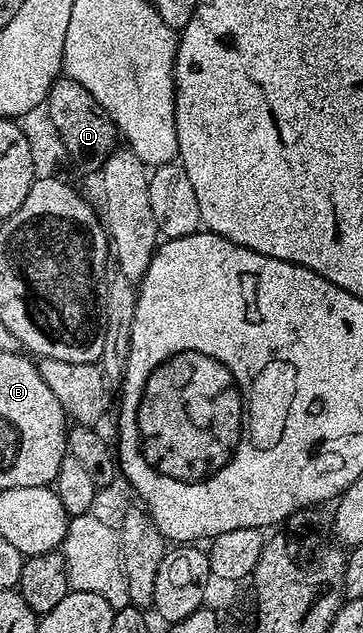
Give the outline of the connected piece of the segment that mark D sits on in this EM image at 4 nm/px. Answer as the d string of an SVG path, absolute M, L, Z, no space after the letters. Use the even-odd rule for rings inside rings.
M61 75L53 81L49 89L45 108L55 129L58 130L68 160L71 159L85 169L95 171L102 168L106 159L117 147L119 131L95 97L81 83Z

